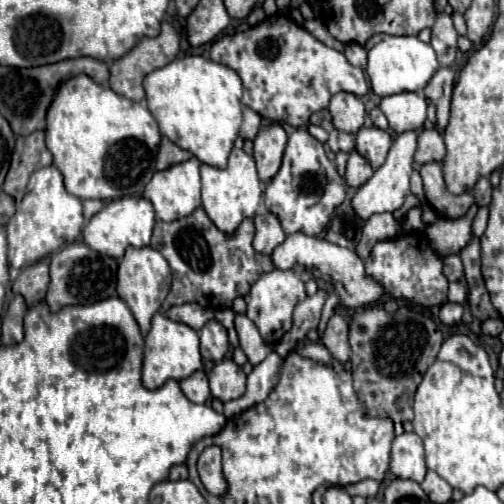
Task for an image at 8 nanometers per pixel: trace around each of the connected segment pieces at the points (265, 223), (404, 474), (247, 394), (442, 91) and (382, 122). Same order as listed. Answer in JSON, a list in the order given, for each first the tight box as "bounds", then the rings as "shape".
[{"bounds":[252,213,286,255],"shape":[[[272,213],[256,215],[254,217],[254,227],[256,227],[256,235],[254,235],[252,245],[262,255],[270,255],[274,251],[274,247],[280,245],[286,239],[286,235],[280,227],[280,221]]]},{"bounds":[390,433,426,483],"shape":[[[402,433],[392,441],[392,455],[390,455],[390,471],[396,477],[412,479],[420,483],[426,475],[426,461],[424,461],[424,447],[422,439],[416,433]]]},{"bounds":[224,351,282,417],"shape":[[[272,351],[262,363],[258,363],[252,369],[252,373],[248,375],[248,383],[246,383],[244,395],[224,403],[224,415],[226,417],[234,417],[240,411],[264,401],[268,397],[268,393],[272,391],[272,387],[278,383],[280,365],[282,365],[282,357],[276,351]]]},{"bounds":[424,67,456,133],"shape":[[[440,67],[434,73],[434,77],[428,81],[428,85],[424,87],[424,95],[428,99],[432,99],[432,103],[436,105],[436,111],[438,111],[438,119],[436,119],[436,125],[434,125],[438,133],[442,133],[448,125],[454,77],[456,77],[456,73],[450,67]]]},{"bounds":[370,107,396,140],"shape":[[[374,107],[372,111],[370,111],[370,119],[372,119],[372,123],[376,125],[376,127],[380,127],[382,131],[386,131],[386,133],[390,133],[390,137],[394,140],[396,135],[392,129],[390,129],[390,125],[388,125],[388,121],[386,121],[386,117],[384,117],[384,113],[378,109],[378,107]]]}]

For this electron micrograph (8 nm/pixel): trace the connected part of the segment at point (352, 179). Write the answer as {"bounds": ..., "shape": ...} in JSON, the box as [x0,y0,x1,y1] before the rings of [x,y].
{"bounds":[344,151,374,189],"shape":[[[352,151],[352,153],[350,153],[350,159],[348,159],[346,175],[344,175],[346,185],[358,189],[358,187],[362,187],[362,185],[372,177],[372,173],[374,173],[374,171],[372,171],[372,167],[368,165],[368,161],[366,161],[362,155],[358,155],[356,151]]]}

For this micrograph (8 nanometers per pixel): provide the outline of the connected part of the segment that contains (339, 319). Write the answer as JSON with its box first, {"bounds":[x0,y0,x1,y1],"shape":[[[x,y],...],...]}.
{"bounds":[320,309,348,365],"shape":[[[338,309],[336,315],[330,317],[326,331],[322,333],[322,341],[320,341],[330,355],[340,361],[342,365],[348,361],[348,323],[346,323],[346,311]]]}

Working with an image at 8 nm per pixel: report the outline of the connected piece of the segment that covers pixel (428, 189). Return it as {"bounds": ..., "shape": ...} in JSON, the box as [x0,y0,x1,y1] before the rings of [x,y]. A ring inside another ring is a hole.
{"bounds":[422,163,474,219],"shape":[[[440,163],[422,165],[422,179],[424,179],[426,201],[438,215],[448,217],[448,219],[458,219],[458,217],[466,215],[474,197],[468,193],[464,193],[464,195],[448,193],[444,179],[442,179]]]}

